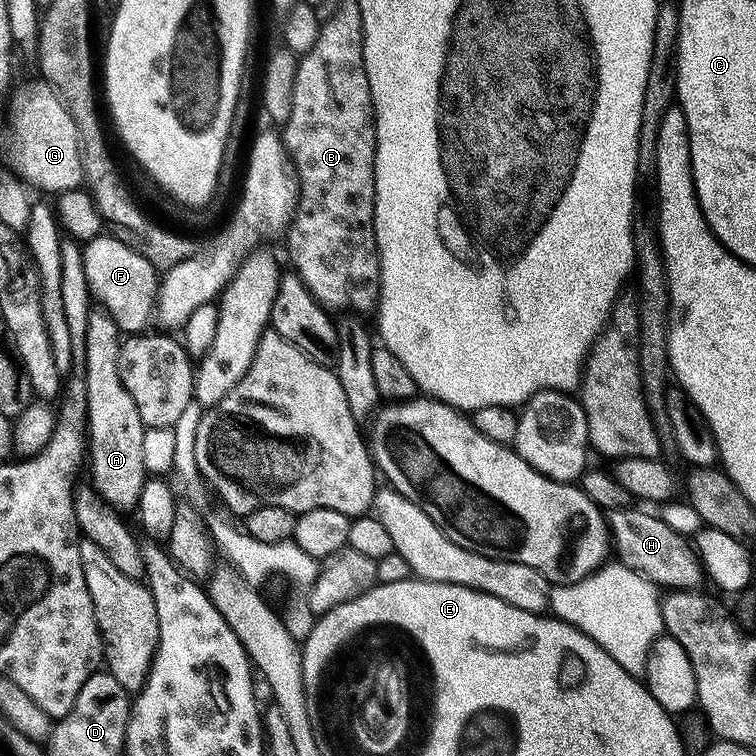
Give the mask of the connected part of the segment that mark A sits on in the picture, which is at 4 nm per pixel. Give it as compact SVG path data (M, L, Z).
M92 310L86 326L86 398L88 418L86 438L90 443L90 464L92 480L97 492L111 508L117 510L135 509L140 501L144 473L144 435L146 429L130 398L130 390L122 386L118 370L118 354L122 333L112 317L103 310Z

